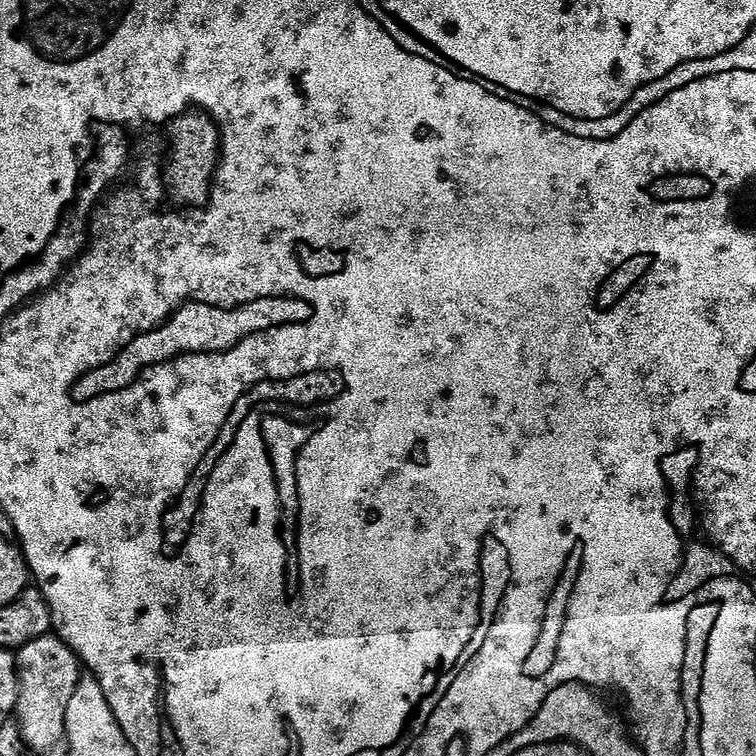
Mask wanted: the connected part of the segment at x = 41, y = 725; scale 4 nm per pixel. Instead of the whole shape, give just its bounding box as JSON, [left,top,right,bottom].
[15,634,82,748]

